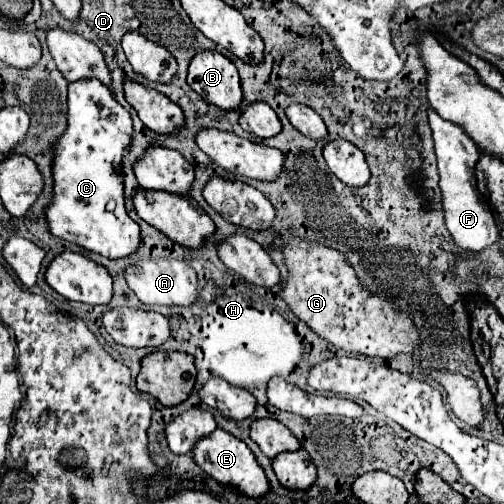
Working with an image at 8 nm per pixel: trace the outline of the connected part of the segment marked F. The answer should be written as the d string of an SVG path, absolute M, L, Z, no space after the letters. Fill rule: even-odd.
M435 108L427 110L429 126L433 130L433 142L435 142L435 154L439 164L439 176L441 176L441 192L443 192L443 208L445 208L445 222L447 230L451 232L455 244L461 250L483 250L485 246L493 244L499 238L493 214L487 206L487 202L481 198L477 190L475 180L475 162L479 158L477 144L473 138L455 122L443 120L439 114L435 114Z

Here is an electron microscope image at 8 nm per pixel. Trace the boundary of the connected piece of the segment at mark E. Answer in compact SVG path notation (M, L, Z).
M217 428L211 436L203 438L199 444L195 444L195 462L211 476L215 478L219 484L225 484L225 486L231 486L235 488L237 492L241 492L243 496L249 496L249 498L261 498L265 496L271 486L267 482L267 476L263 472L263 468L259 466L259 462L255 460L253 452L247 448L245 442L241 442L239 438L231 436L229 432Z

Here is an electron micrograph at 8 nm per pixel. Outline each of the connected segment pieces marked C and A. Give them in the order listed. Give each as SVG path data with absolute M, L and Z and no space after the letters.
M81 80L69 84L69 110L67 110L67 132L63 140L55 144L55 196L47 208L49 230L53 236L83 246L105 258L127 258L141 248L141 228L133 222L125 208L123 196L123 156L131 148L133 122L129 112L113 98L111 90L103 88L99 80Z
M145 260L127 268L127 284L145 306L183 306L191 308L199 300L197 272L181 260Z

